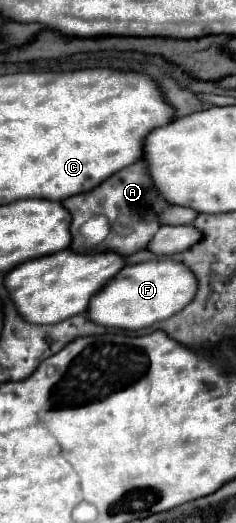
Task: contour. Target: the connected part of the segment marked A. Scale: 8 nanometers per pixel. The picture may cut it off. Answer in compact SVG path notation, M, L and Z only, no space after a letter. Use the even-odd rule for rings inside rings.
M143 160L139 164L131 164L131 168L123 168L123 172L117 172L115 176L107 178L103 184L99 184L99 188L93 188L89 194L83 192L83 194L71 196L71 198L63 200L63 204L67 204L67 208L71 210L71 216L73 216L71 248L75 252L95 253L113 250L113 252L119 252L125 256L147 248L147 244L153 240L153 236L161 228L159 216L171 206L155 188L153 178L149 174L149 166ZM121 216L125 216L125 218L121 218ZM109 222L111 222L111 234L109 234ZM79 228L81 228L81 234L87 238L87 242L85 242L87 248L83 244L83 236L79 234Z

